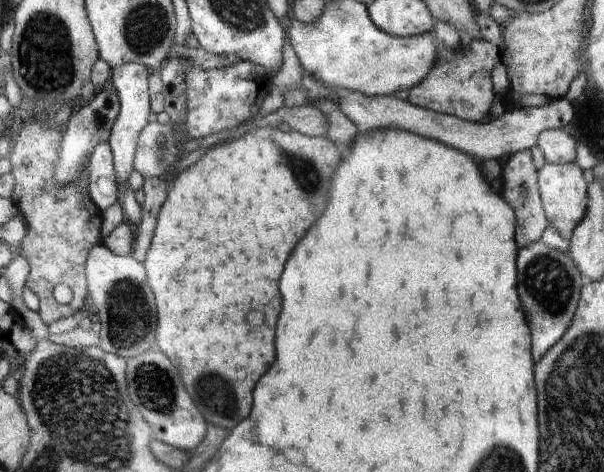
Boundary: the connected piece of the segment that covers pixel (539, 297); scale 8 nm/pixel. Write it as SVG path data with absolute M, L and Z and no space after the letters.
M542 240L520 247L516 272L516 290L522 302L526 324L530 328L532 360L538 360L552 344L556 344L556 340L564 334L566 326L570 324L585 280L568 251L548 248Z

